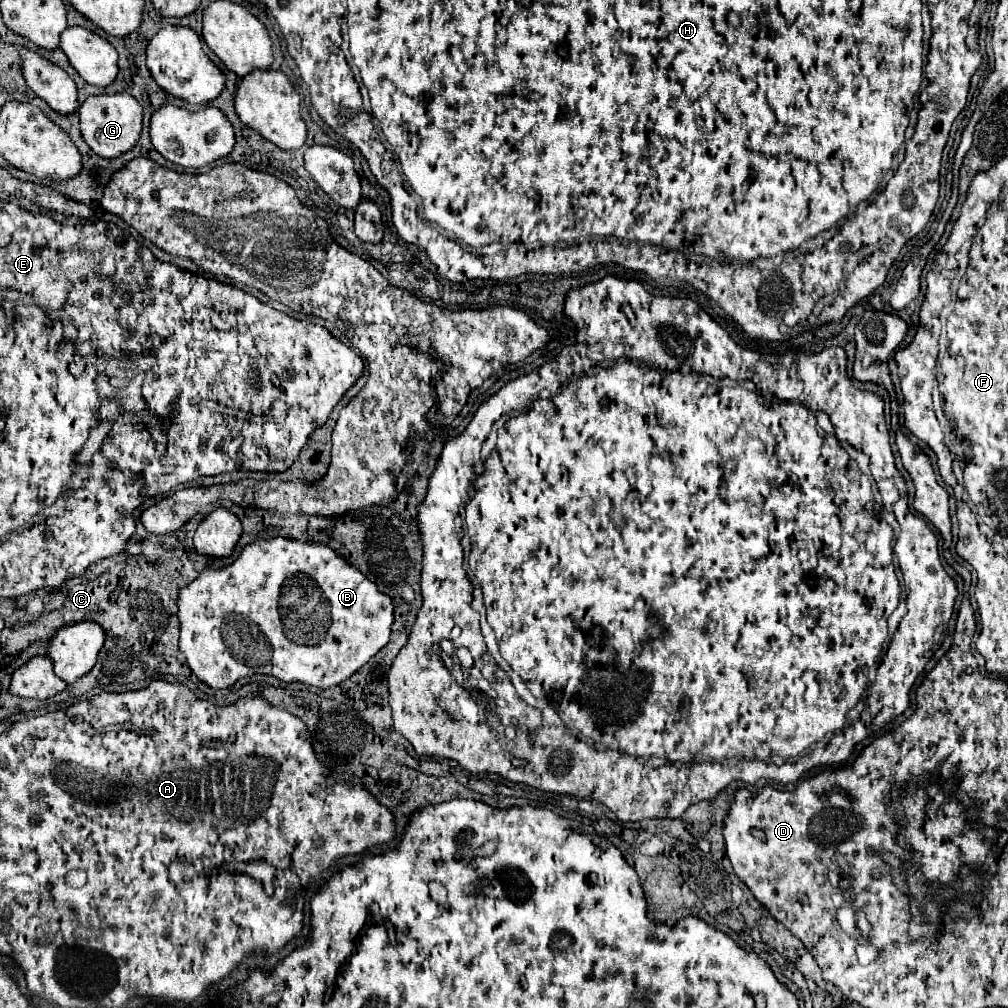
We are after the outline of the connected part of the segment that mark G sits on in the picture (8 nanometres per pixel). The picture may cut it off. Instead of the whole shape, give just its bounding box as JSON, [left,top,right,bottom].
[80,92,142,158]

